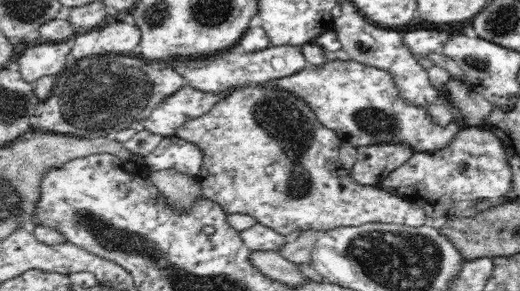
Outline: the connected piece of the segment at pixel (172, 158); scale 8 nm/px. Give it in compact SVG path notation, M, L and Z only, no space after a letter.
M173 135L163 137L159 145L145 156L143 163L151 171L173 169L195 178L201 171L203 154L194 143Z

